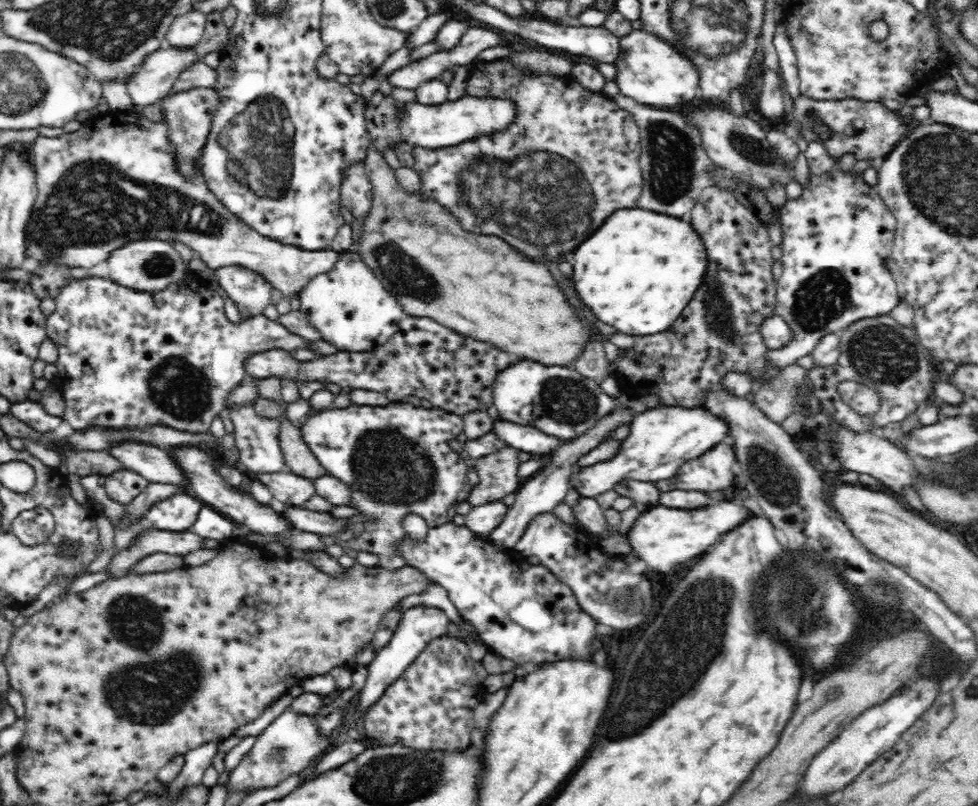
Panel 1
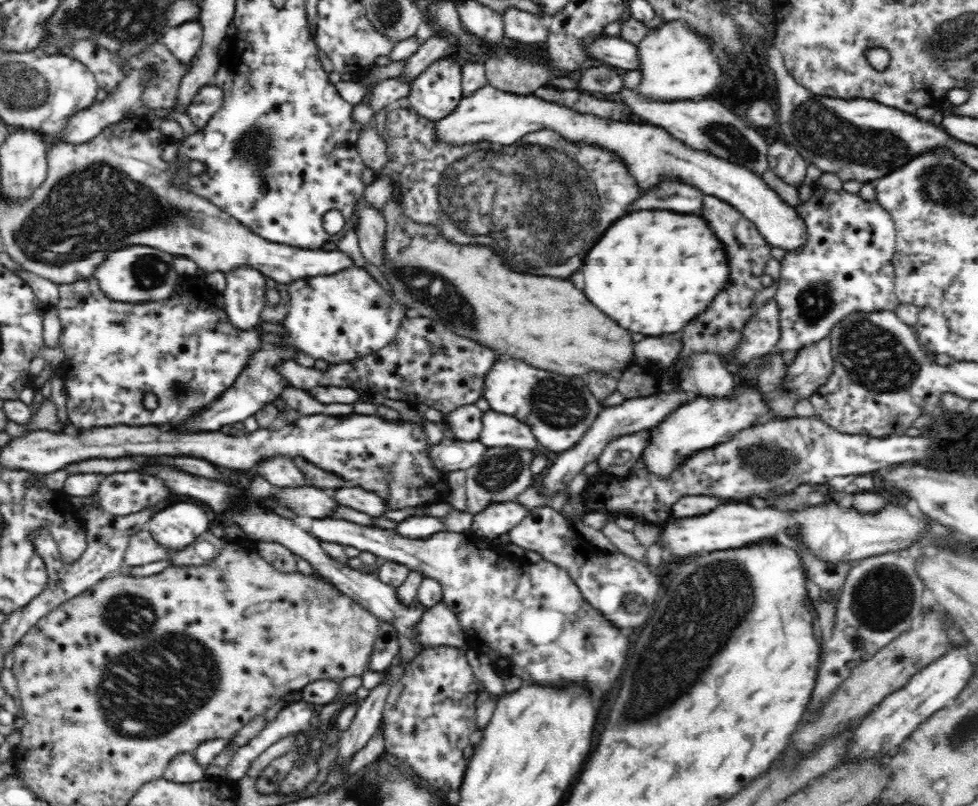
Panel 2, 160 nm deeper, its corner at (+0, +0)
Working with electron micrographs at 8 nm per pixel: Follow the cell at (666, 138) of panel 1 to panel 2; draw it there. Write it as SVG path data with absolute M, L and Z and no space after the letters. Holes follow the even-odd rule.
M671 182L662 184L654 192L648 192L640 200L636 200L636 204L642 210L674 208L676 212L684 214L700 214L704 198L705 195L692 185Z

